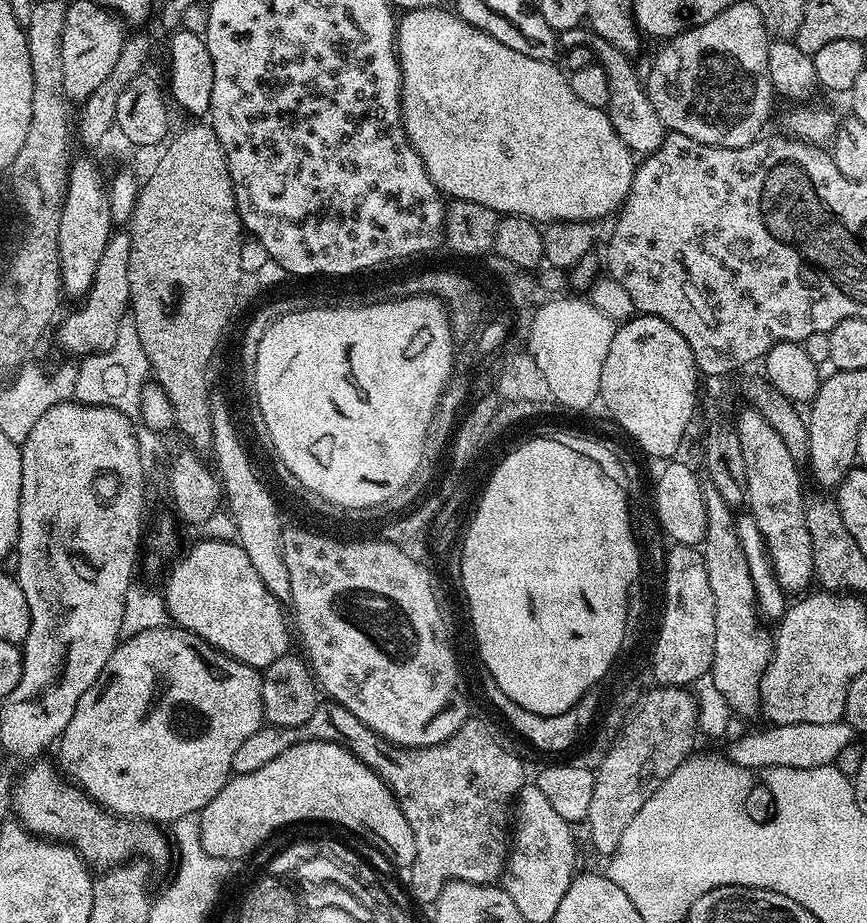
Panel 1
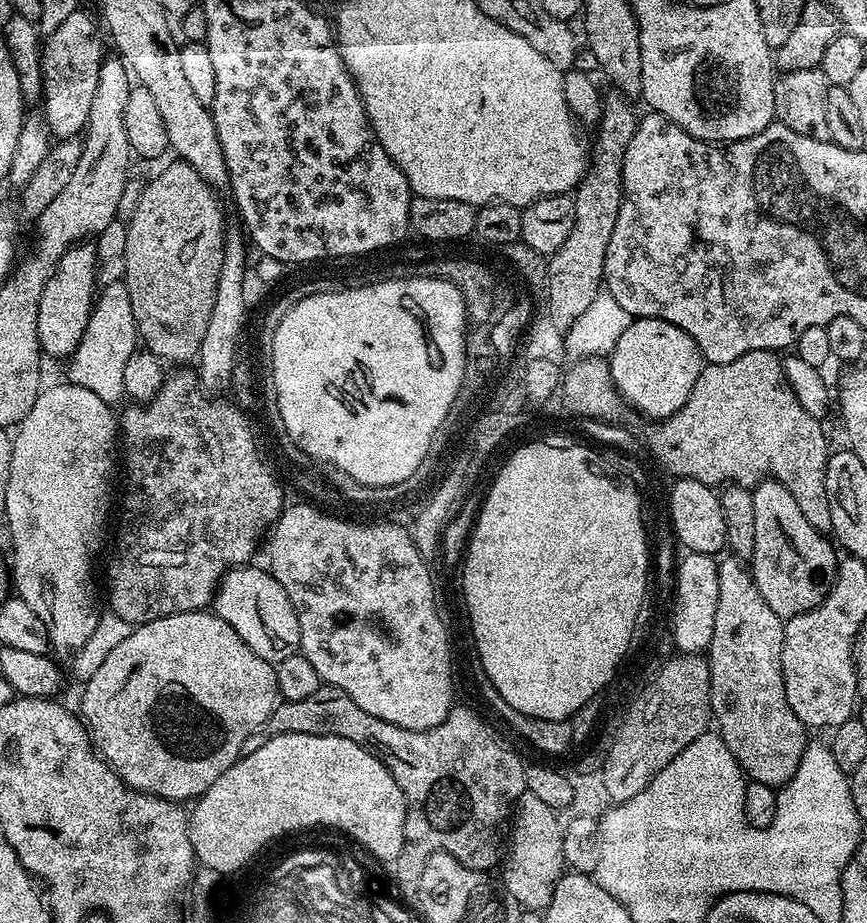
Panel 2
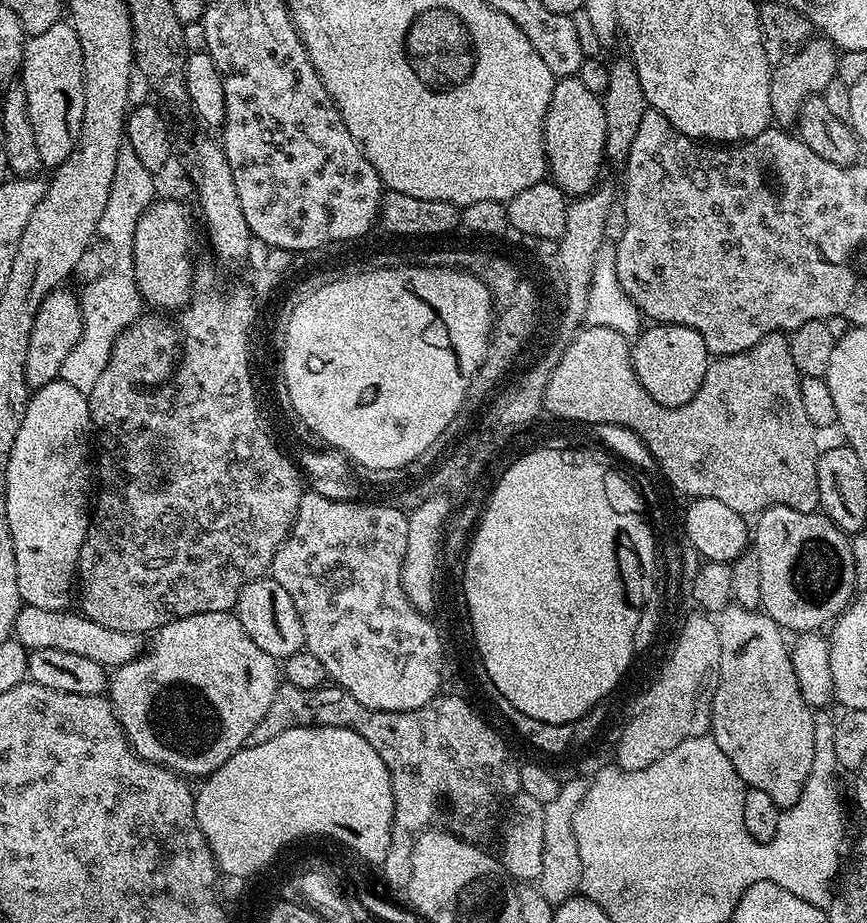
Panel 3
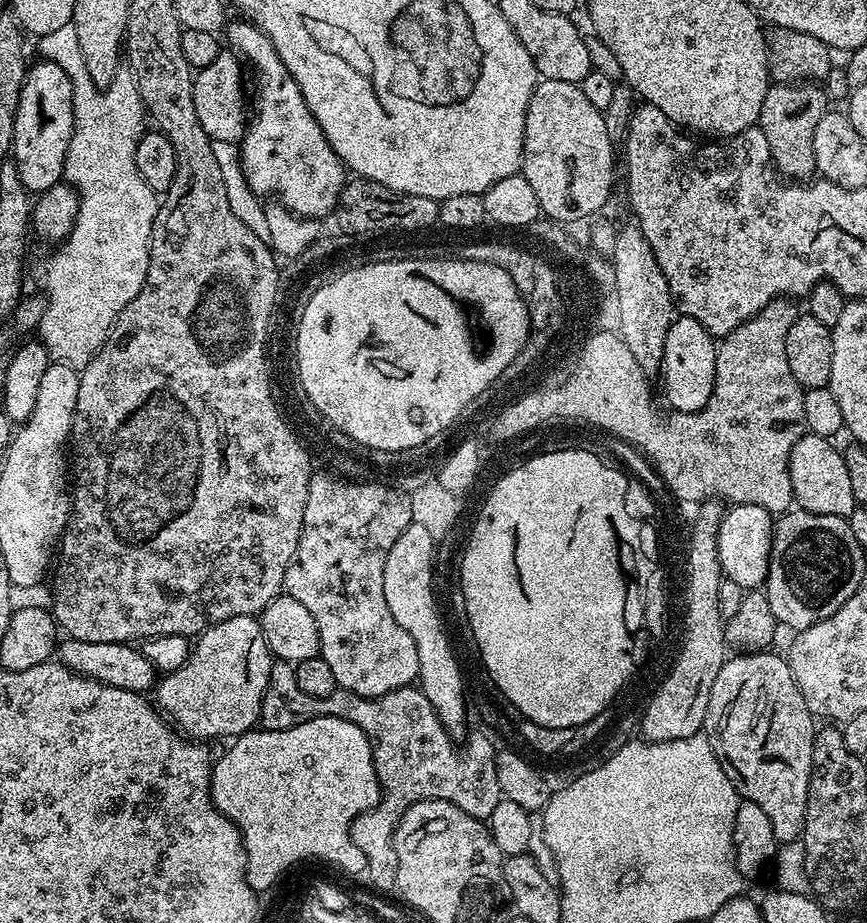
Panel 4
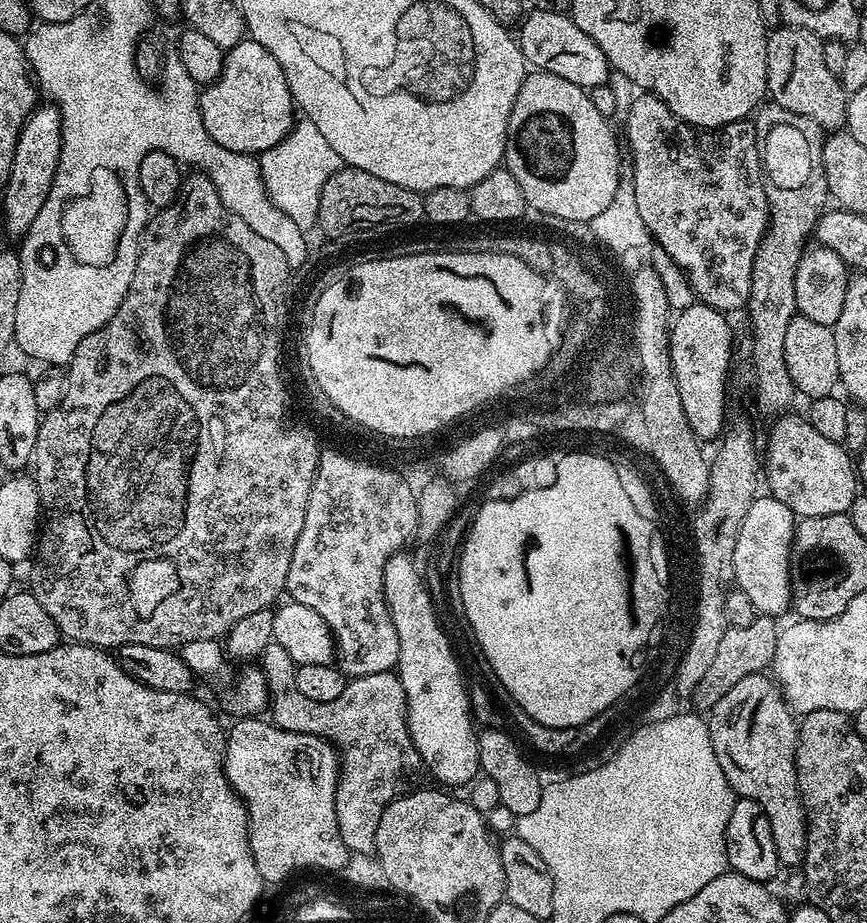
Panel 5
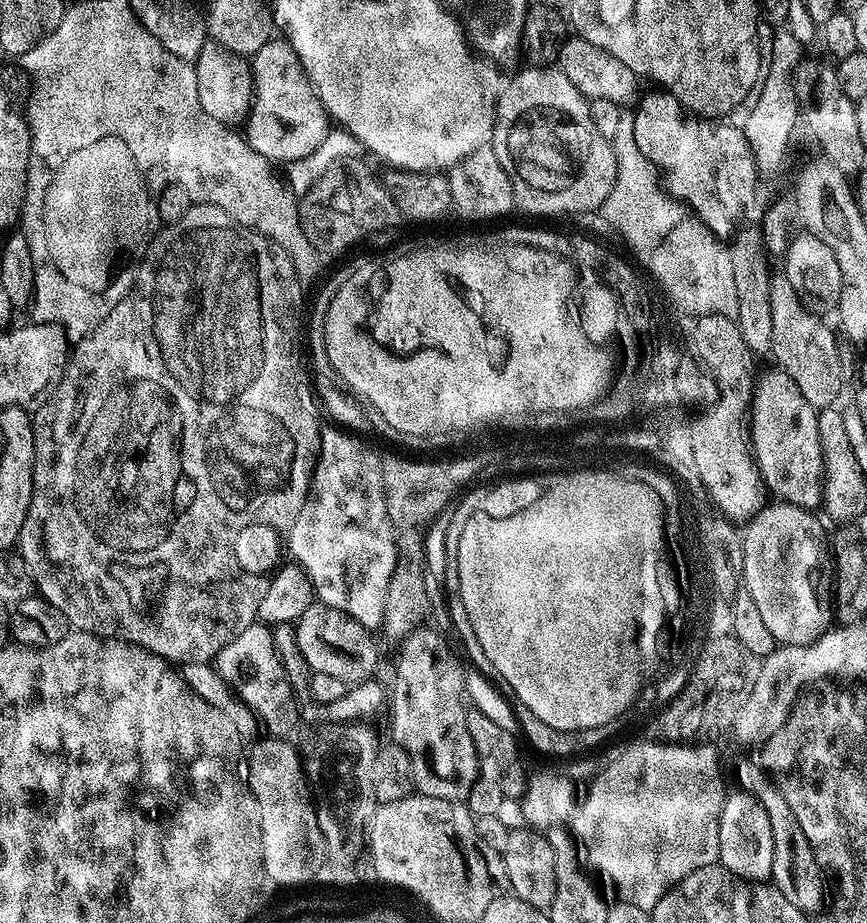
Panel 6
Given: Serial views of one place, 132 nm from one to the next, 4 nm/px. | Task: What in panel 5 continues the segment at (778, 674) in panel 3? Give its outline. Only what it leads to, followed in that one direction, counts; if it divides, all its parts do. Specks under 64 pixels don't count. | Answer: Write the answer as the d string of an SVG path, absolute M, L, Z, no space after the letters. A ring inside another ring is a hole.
M755 672L746 678L742 678L740 682L734 682L734 686L730 686L730 690L726 690L726 694L722 694L722 698L711 705L710 711L707 713L708 729L710 730L710 742L714 742L714 754L718 754L718 766L722 766L722 770L726 774L726 782L730 782L733 792L737 797L753 800L762 806L762 810L766 814L766 818L770 818L770 834L774 834L774 850L778 854L781 865L785 869L803 865L804 855L806 854L806 838L808 837L808 818L804 814L804 804L800 800L800 791L798 790L798 778L796 777L796 747L798 746L798 720L794 715L788 703L784 700L784 695L780 692L780 686L776 683L771 675L764 672Z

